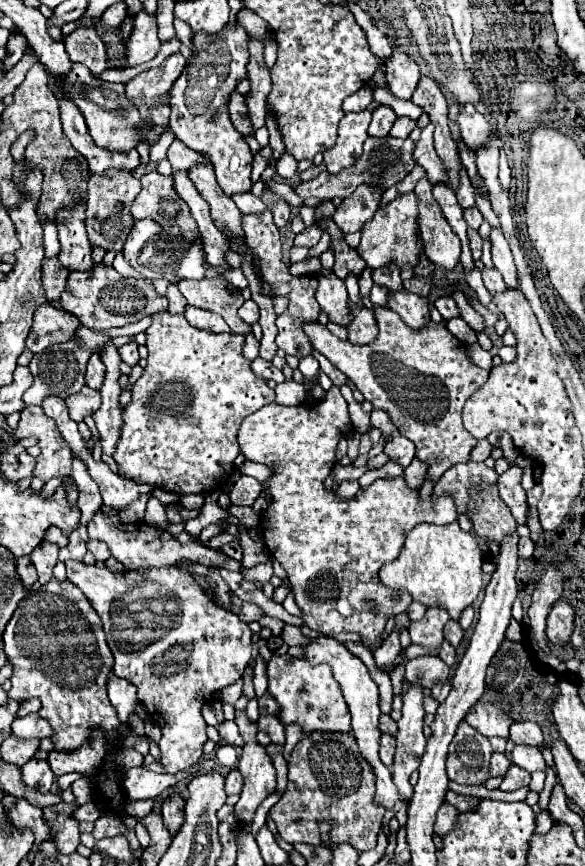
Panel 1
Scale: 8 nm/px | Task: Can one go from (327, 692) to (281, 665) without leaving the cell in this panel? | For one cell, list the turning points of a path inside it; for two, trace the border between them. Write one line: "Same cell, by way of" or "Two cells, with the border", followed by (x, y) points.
Same cell, by way of (320, 683)

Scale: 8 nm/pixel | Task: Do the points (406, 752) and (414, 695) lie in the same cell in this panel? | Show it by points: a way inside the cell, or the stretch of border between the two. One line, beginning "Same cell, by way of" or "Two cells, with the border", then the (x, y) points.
Same cell, by way of (405, 725)

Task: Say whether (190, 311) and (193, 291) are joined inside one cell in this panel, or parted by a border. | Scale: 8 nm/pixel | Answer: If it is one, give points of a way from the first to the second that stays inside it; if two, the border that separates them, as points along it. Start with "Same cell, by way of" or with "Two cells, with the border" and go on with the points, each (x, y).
Two cells, with the border (188, 305), (196, 306), (197, 308), (202, 308), (222, 316), (223, 320), (229, 325), (231, 333)

